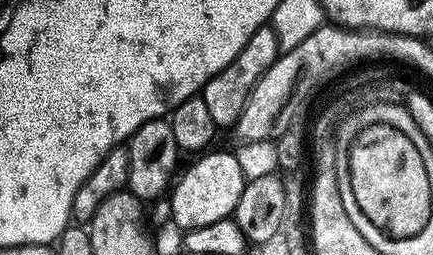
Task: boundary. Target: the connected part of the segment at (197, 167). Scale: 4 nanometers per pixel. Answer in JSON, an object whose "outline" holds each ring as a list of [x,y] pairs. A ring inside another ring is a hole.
{"outline":[[[229,152],[229,154],[213,153],[202,153],[198,157],[201,159],[185,175],[182,173],[172,187],[173,222],[178,226],[178,231],[184,232],[203,228],[207,224],[215,224],[219,220],[230,217],[237,209],[247,181],[239,168],[239,160],[236,153],[233,152]]]}

